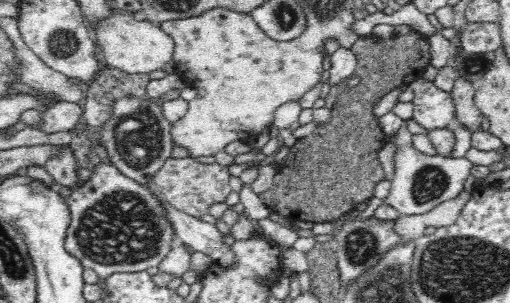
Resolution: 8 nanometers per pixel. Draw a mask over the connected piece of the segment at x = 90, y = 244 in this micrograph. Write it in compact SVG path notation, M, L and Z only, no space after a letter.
M99 163L91 170L92 177L79 184L65 199L71 213L64 242L66 251L75 256L84 269L93 270L103 280L113 274L143 272L151 267L158 267L178 241L172 224L166 217L161 196L153 193L151 187L127 178L112 164Z

